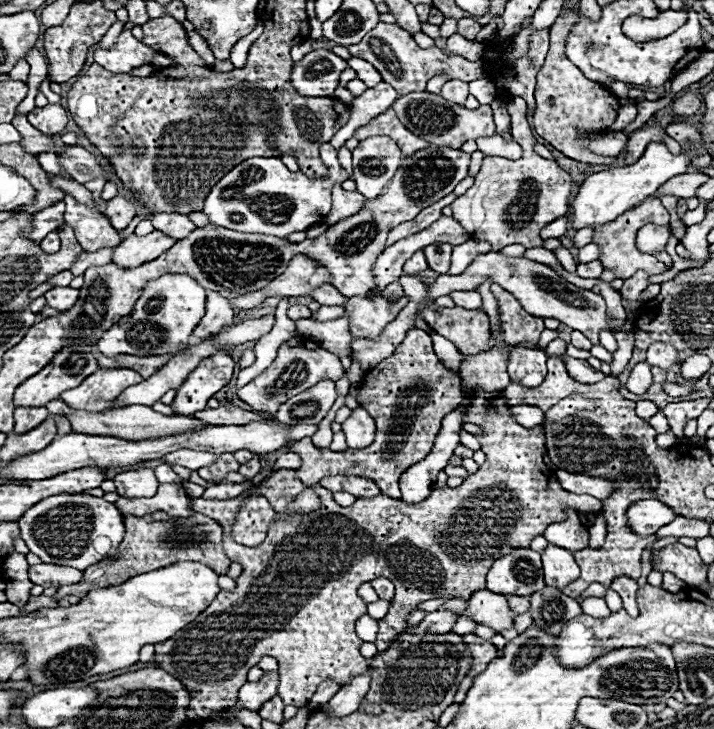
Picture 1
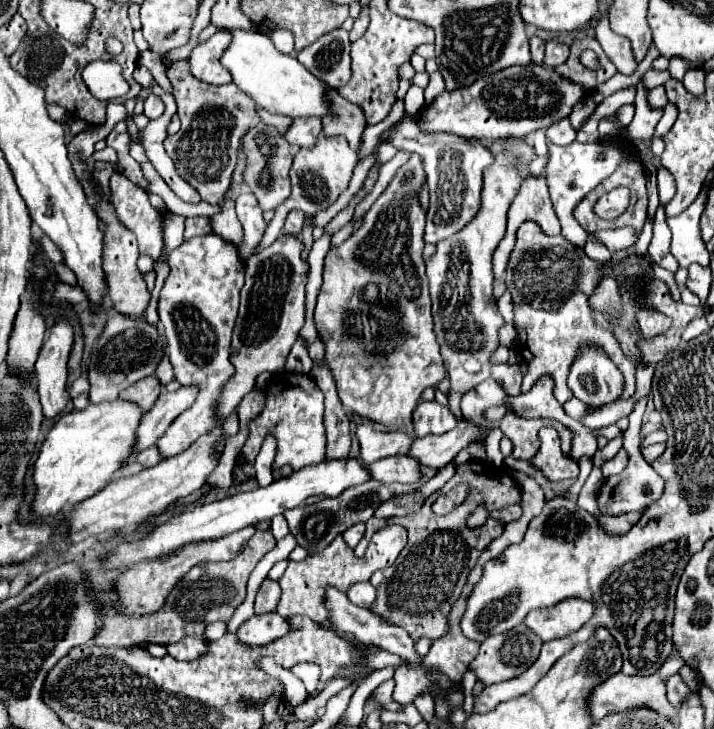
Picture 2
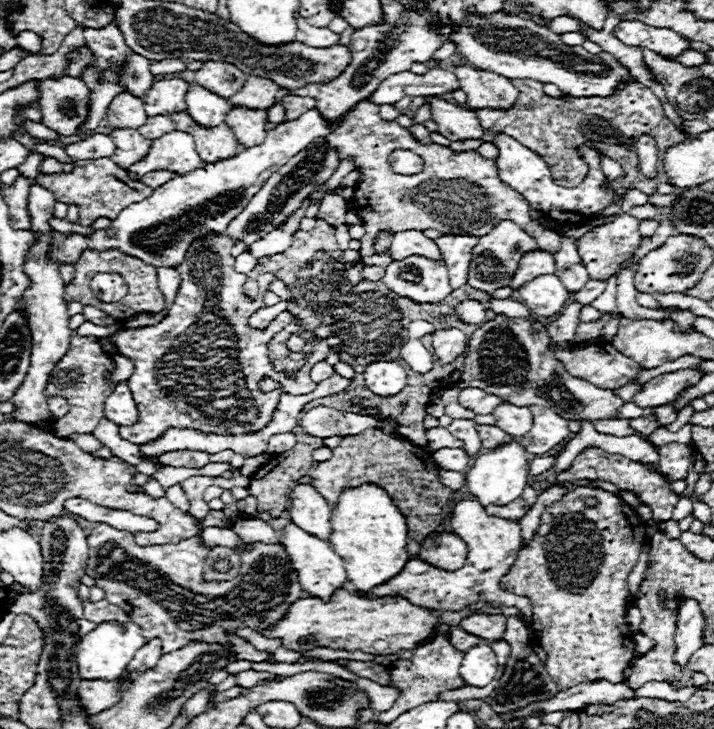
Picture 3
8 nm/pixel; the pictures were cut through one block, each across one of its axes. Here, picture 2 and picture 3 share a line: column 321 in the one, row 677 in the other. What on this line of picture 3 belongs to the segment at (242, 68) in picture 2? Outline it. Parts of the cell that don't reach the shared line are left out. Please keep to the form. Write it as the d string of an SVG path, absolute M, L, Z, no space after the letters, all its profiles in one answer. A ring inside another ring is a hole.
M102 622L98 628L90 630L78 644L76 662L78 662L78 674L82 680L116 680L124 668L128 666L130 658L138 648L144 646L144 634L142 628L134 622Z

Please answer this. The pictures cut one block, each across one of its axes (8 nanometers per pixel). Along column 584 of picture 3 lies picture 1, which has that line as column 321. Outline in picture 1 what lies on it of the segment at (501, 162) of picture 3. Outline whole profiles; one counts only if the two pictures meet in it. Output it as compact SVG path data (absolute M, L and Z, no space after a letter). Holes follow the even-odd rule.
M324 143L320 147L320 158L328 166L326 178L310 178L310 176L302 174L300 170L290 172L280 162L280 158L260 158L260 156L248 158L242 164L238 164L234 170L230 170L210 190L210 194L204 200L204 210L202 212L210 218L210 224L230 228L230 230L238 230L238 232L262 232L262 234L270 234L270 236L278 236L278 238L286 238L294 232L304 232L312 224L322 222L326 218L326 214L330 212L330 206L332 206L332 198L330 198L332 186L342 184L348 178L348 174L338 164L337 151L330 143Z

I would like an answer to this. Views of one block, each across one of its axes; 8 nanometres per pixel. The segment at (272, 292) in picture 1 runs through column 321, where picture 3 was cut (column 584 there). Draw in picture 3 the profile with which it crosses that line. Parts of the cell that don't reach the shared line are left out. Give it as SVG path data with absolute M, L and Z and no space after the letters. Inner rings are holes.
M560 236L560 238L562 238L562 246L554 254L556 276L562 278L562 284L570 292L578 292L588 282L588 274L586 274L582 260L580 260L578 250L576 250L576 240L566 238L566 236Z

